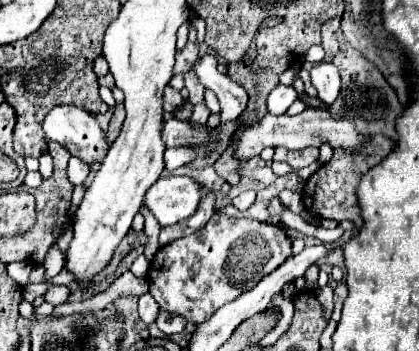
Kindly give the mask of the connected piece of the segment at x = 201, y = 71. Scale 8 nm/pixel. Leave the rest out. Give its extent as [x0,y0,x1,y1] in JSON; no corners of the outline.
[194,56,248,124]

